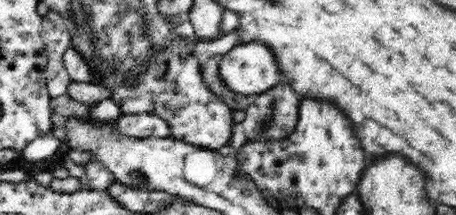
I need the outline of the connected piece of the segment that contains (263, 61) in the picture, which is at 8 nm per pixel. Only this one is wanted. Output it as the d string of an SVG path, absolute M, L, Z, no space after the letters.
M262 42L239 44L218 61L223 84L244 97L273 89L282 79L274 53Z

